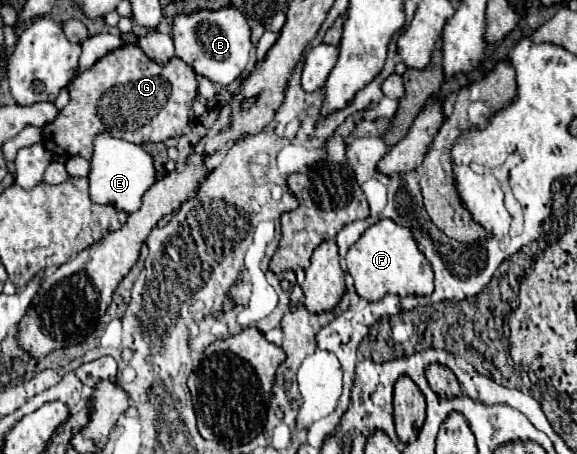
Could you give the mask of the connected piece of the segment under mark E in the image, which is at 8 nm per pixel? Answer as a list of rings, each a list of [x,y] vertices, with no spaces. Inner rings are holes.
[[[101,133],[95,139],[95,151],[91,157],[91,173],[89,173],[89,195],[95,203],[115,205],[115,209],[133,213],[141,207],[143,193],[157,181],[153,157],[135,143],[115,139],[109,133]]]

